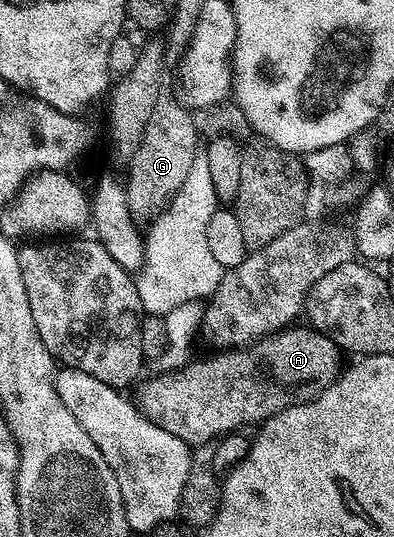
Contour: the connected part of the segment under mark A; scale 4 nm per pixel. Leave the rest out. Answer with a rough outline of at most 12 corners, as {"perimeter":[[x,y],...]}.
{"perimeter":[[313,327],[151,376],[140,408],[197,447],[324,392]]}

